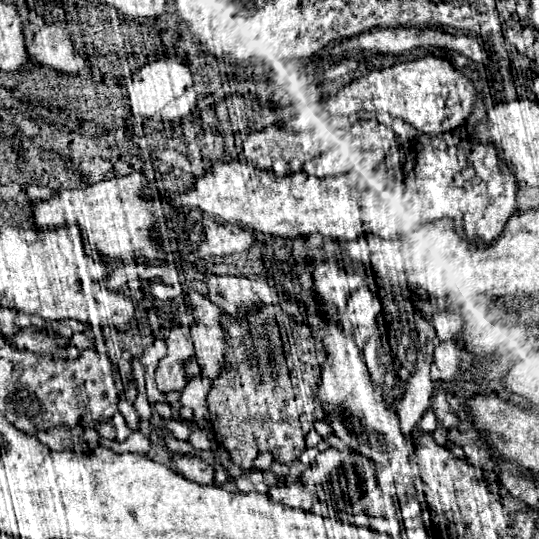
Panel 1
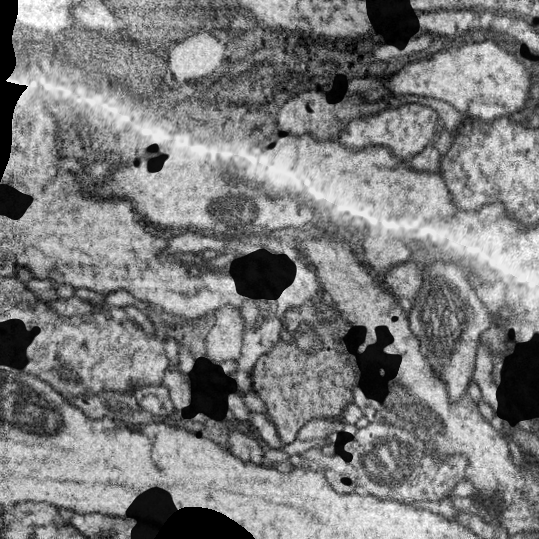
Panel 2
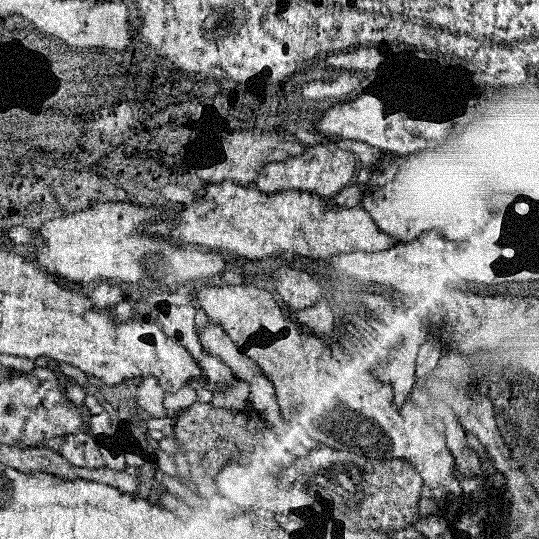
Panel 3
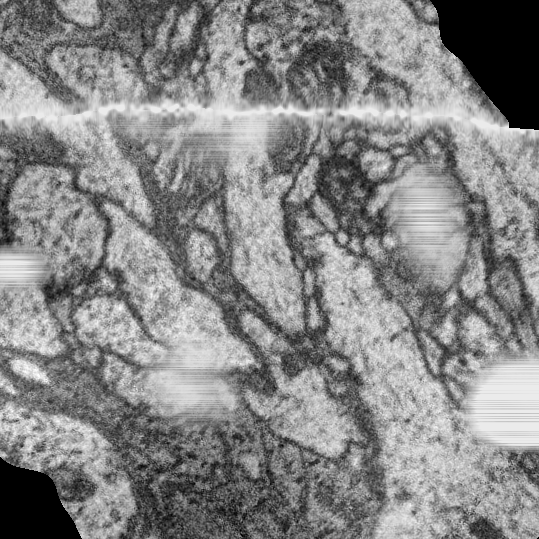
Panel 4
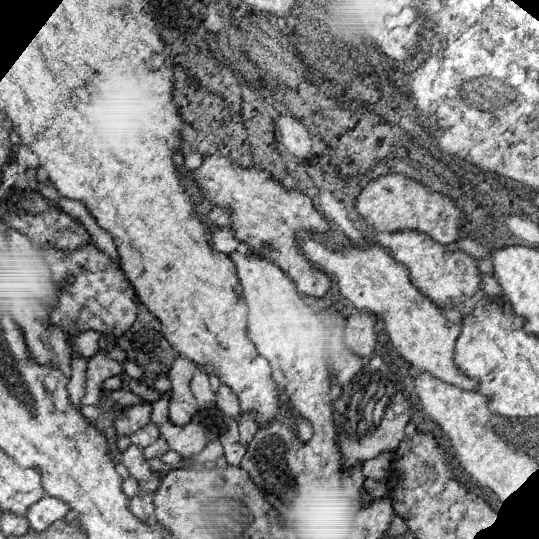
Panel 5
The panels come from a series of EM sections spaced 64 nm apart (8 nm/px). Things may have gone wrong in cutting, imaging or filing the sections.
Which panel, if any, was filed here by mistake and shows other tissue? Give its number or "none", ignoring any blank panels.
none

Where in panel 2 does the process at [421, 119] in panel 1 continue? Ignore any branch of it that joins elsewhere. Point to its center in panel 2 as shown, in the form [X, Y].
[481, 79]

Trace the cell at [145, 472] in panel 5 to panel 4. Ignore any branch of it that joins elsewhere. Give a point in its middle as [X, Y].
[437, 160]

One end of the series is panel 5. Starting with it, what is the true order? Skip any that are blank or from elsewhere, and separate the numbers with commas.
5, 4, 3, 2, 1

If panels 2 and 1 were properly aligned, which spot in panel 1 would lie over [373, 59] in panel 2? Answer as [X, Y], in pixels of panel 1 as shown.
[326, 77]

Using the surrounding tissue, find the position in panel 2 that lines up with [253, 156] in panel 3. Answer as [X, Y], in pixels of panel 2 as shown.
[334, 108]

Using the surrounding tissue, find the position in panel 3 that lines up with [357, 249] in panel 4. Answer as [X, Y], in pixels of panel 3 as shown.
[187, 401]

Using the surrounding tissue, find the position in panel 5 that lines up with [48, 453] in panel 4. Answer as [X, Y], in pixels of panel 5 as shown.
[493, 125]

